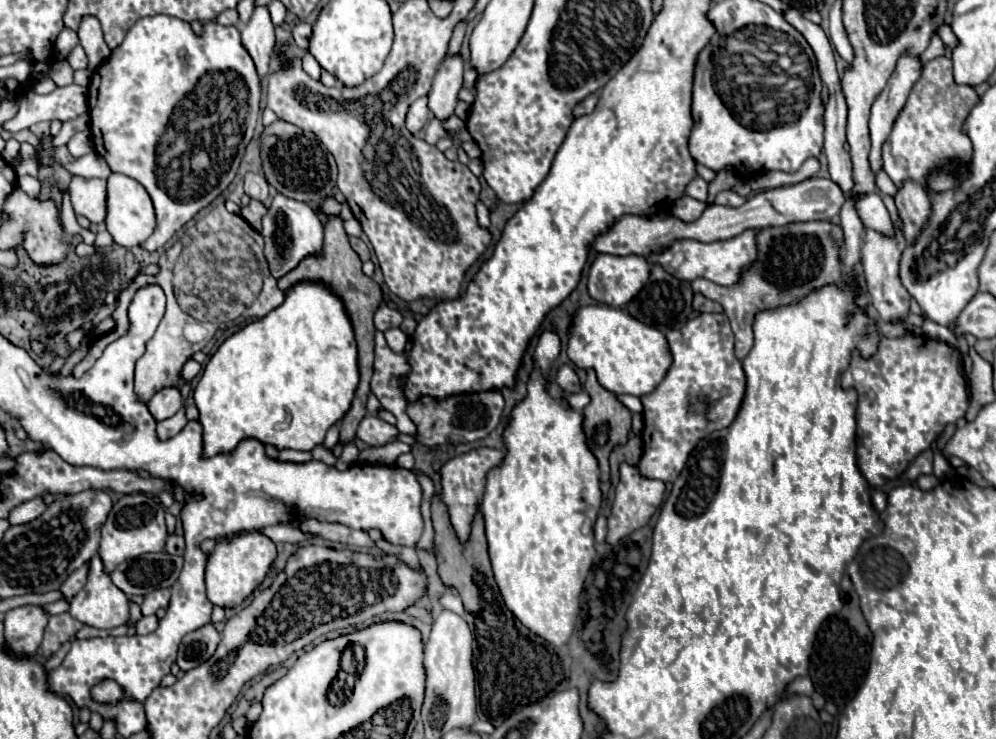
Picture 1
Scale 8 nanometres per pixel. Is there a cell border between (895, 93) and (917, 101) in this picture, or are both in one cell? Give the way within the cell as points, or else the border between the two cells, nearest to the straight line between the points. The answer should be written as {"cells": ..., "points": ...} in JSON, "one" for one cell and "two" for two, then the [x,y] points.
{"cells":"two","points":[[882,169],[882,146],[891,134],[892,126],[898,114],[906,105],[914,84],[921,78],[923,69],[925,69],[925,63]]}

